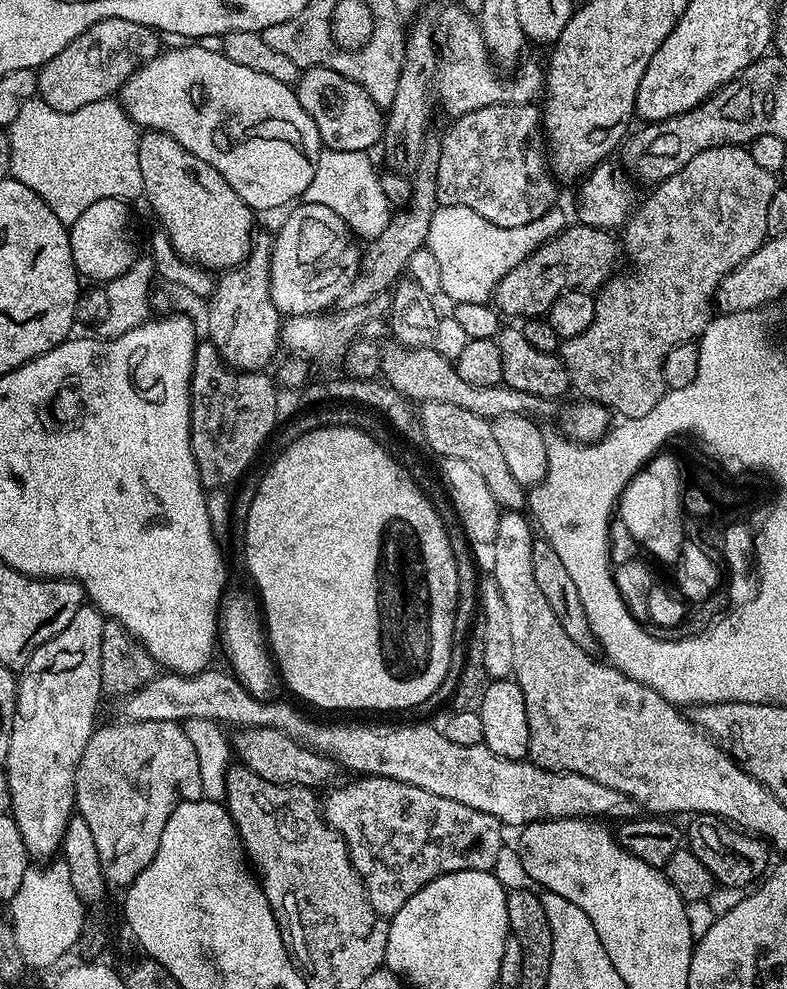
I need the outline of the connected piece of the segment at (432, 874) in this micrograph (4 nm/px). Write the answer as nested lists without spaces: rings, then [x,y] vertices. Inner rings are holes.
[[[361,775],[352,779],[356,780],[341,788],[332,786],[327,789],[328,797],[325,800],[323,797],[322,811],[326,823],[346,842],[348,857],[352,859],[354,870],[362,878],[370,906],[374,906],[379,916],[390,918],[398,914],[398,910],[402,910],[402,906],[406,906],[406,902],[414,898],[418,890],[440,876],[462,870],[490,872],[495,869],[496,859],[500,849],[505,847],[506,840],[500,833],[500,821],[490,814],[385,776]]]

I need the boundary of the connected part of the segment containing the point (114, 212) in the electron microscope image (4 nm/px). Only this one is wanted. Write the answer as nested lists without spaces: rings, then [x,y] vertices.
[[[102,198],[86,206],[86,210],[78,214],[78,222],[68,228],[74,266],[85,281],[119,280],[136,265],[136,236],[132,233],[132,212],[128,208],[131,207],[120,198]]]

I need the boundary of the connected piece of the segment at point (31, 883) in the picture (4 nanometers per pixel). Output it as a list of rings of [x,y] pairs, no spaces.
[[[63,860],[30,866],[23,875],[22,886],[8,902],[8,908],[8,918],[18,941],[18,950],[27,967],[48,968],[79,945],[86,919],[86,906],[75,893],[69,867]]]

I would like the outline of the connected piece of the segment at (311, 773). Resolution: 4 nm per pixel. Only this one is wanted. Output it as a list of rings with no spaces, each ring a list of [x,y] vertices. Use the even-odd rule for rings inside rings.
[[[240,728],[237,733],[237,736],[233,735],[230,740],[230,747],[235,759],[243,764],[245,768],[249,768],[254,774],[258,774],[258,778],[266,778],[266,782],[299,784],[302,788],[320,790],[320,787],[323,789],[335,781],[332,779],[336,776],[338,765],[332,757],[323,756],[320,752],[315,752],[313,748],[304,747],[303,744],[298,743],[294,738],[282,734],[282,730],[274,730],[273,728]]]

